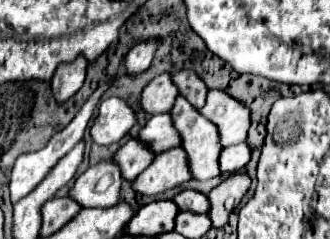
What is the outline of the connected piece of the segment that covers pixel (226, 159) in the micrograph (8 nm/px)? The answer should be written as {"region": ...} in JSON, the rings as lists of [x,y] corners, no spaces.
{"region":[[[246,143],[230,145],[220,153],[220,171],[222,173],[236,173],[250,161],[250,147]]]}

